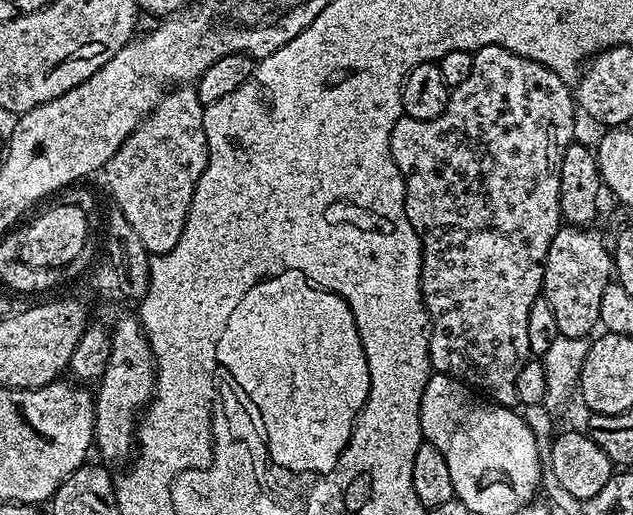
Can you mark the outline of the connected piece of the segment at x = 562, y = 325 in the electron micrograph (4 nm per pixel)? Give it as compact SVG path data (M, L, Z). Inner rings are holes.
M562 226L545 259L545 283L543 299L551 302L551 311L555 313L555 326L559 326L561 335L567 338L579 338L584 341L589 331L599 324L599 302L603 299L603 290L611 283L615 272L615 260L611 248L599 233L589 228Z

